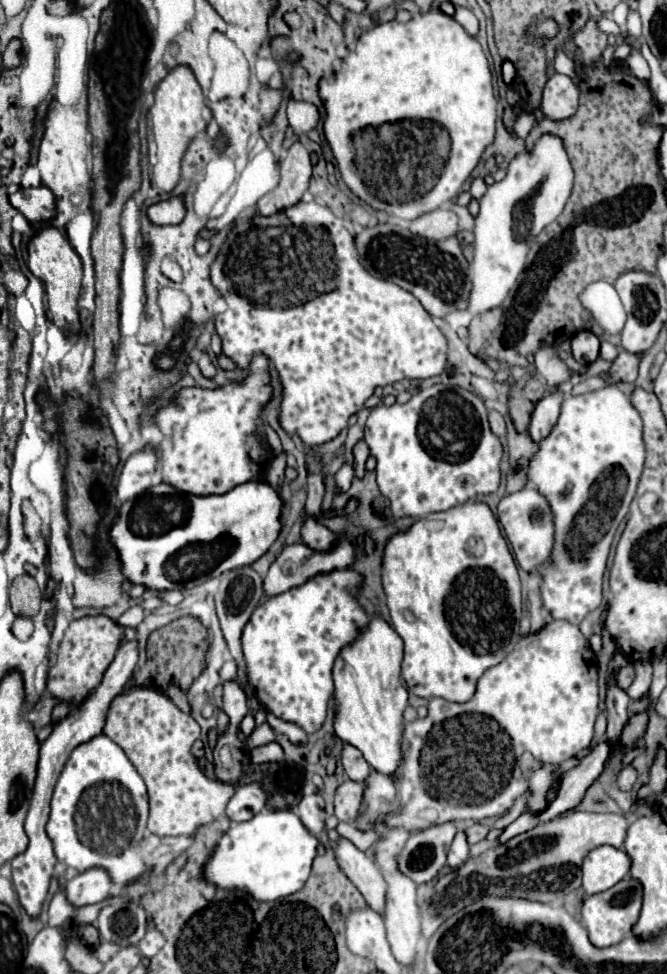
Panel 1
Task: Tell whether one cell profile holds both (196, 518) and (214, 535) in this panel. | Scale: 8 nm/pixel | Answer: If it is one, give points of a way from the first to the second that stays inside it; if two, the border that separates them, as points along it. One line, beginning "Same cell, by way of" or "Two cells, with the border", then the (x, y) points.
Same cell, by way of (206, 527)

